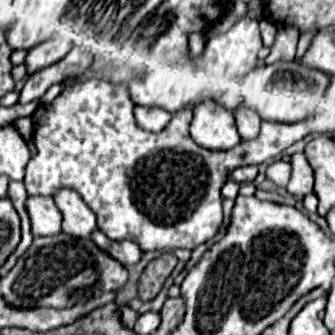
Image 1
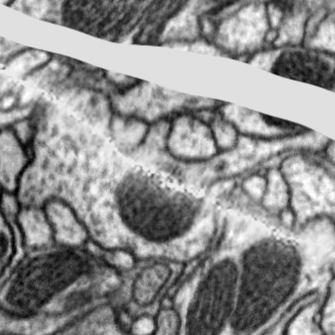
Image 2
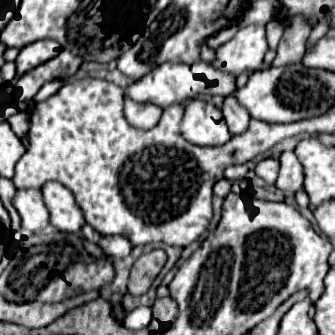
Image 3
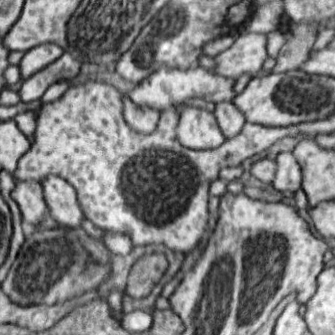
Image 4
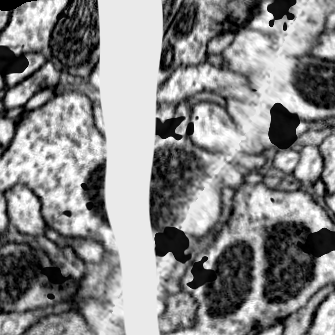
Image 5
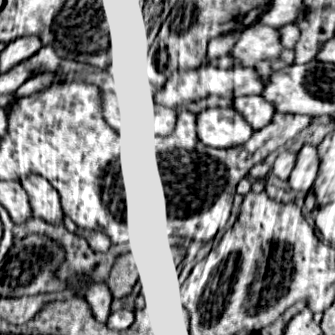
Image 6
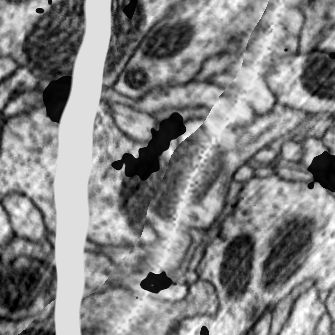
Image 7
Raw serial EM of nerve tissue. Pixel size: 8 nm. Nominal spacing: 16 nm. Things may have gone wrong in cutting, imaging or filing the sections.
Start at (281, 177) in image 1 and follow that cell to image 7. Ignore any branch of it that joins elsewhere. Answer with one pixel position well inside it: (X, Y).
(291, 152)

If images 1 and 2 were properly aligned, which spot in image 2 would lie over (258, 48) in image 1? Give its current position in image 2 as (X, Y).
(266, 30)

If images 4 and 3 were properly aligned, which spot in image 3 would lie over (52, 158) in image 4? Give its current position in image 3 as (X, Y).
(48, 161)

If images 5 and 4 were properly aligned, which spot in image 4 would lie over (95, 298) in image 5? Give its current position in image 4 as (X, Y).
(118, 284)

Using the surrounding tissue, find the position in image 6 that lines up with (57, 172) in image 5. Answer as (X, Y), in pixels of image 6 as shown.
(66, 166)

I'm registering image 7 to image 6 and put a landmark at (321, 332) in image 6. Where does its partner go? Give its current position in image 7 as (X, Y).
(326, 310)

